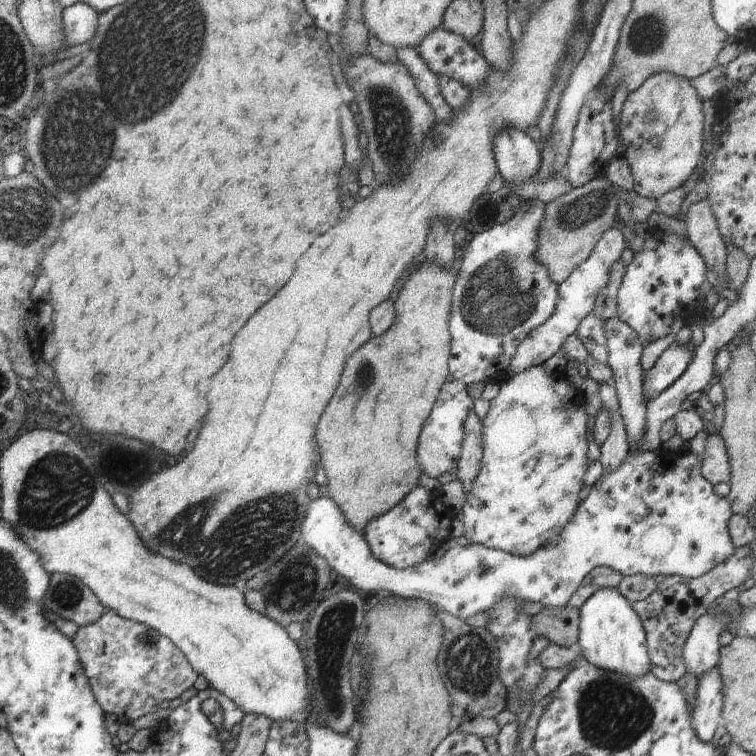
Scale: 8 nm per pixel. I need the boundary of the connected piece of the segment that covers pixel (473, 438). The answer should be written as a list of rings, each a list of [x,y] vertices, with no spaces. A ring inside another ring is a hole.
[[[474,409],[468,412],[464,420],[464,442],[457,466],[457,477],[464,490],[468,492],[474,484],[474,478],[480,474],[480,461],[483,457],[482,450],[482,424]]]

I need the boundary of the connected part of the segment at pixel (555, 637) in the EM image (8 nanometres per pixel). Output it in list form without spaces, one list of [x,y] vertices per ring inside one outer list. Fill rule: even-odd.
[[[572,605],[542,609],[532,617],[536,636],[548,638],[565,649],[576,648],[579,637],[580,610]]]

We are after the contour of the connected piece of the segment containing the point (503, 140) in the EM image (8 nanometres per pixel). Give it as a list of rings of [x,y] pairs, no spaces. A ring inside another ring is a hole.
[[[504,128],[492,140],[498,170],[506,182],[524,184],[537,176],[541,163],[538,146],[525,131]]]

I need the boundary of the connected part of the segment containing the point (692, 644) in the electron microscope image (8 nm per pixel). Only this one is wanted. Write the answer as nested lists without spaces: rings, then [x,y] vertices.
[[[703,617],[692,627],[684,644],[682,656],[687,672],[696,679],[717,666],[720,652],[720,635],[728,630],[720,618]]]

